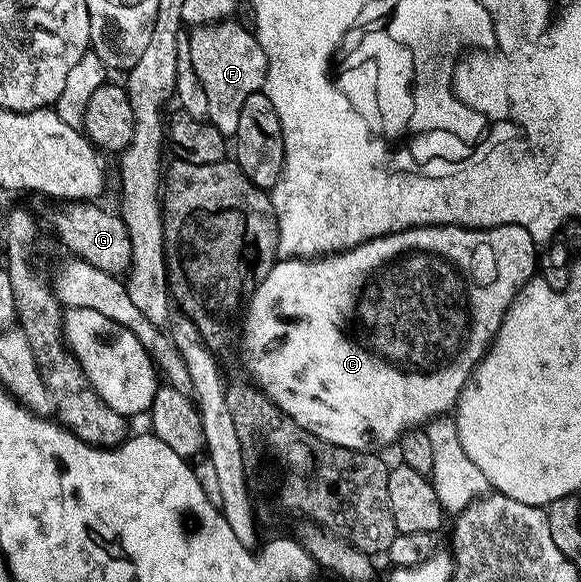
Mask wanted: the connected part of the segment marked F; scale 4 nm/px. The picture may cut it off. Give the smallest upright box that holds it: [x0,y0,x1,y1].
[187,22,269,138]

